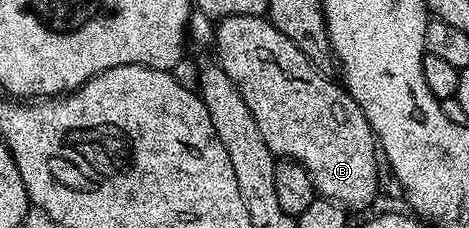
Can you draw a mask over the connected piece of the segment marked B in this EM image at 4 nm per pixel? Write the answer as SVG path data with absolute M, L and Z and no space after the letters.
M250 16L220 17L215 24L216 48L216 63L221 65L222 70L227 74L227 78L231 78L231 82L235 82L239 94L243 94L243 102L247 102L247 107L251 110L251 114L255 114L255 123L259 125L259 134L263 134L263 142L267 142L267 146L273 151L274 157L294 160L303 165L307 170L307 174L311 174L311 182L318 197L326 200L334 200L337 204L342 204L347 210L354 210L353 208L368 209L376 196L379 195L379 188L377 188L377 156L379 160L379 145L376 136L373 135L373 127L367 122L363 110L357 105L355 98L350 92L346 92L338 81L336 84L335 81L328 80L324 76L325 72L320 67L313 65L298 50L296 44L285 37L268 18L254 18Z

